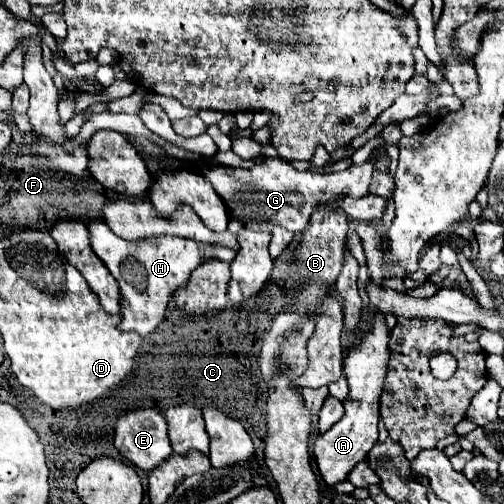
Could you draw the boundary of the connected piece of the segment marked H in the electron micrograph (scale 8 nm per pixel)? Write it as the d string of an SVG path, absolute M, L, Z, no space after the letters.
M90 221L92 249L108 267L112 277L118 281L122 291L122 331L136 331L140 337L150 335L164 321L166 307L174 295L174 291L182 289L190 279L190 273L202 265L202 261L226 261L230 263L236 253L222 245L206 245L192 239L182 237L160 237L160 239L144 239L144 241L124 241L112 233L112 229L100 221Z

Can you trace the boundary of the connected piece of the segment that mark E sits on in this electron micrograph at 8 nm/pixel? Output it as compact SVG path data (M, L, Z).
M140 409L140 411L132 411L124 417L120 417L118 423L116 423L114 447L120 451L120 455L126 461L136 465L138 469L148 471L148 473L154 471L158 465L162 465L166 461L166 457L172 455L166 419L156 409Z

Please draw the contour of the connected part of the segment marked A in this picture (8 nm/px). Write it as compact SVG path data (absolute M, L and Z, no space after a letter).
M382 311L364 313L362 319L368 319L362 329L358 329L358 341L354 341L354 349L344 357L344 373L350 385L350 397L344 401L344 417L332 425L326 433L318 435L314 441L314 459L318 471L326 485L334 485L344 481L350 469L366 459L366 453L378 441L378 421L380 421L380 395L384 391L384 379L388 373L390 359L390 331L386 327L386 315Z

